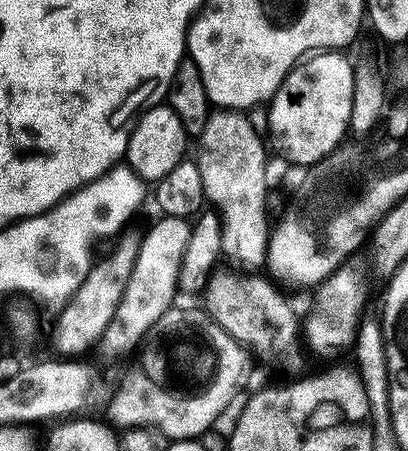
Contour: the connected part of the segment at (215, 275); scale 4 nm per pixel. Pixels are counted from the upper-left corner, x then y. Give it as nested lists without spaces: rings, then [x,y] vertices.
[[[220,264],[212,269],[202,293],[203,309],[216,324],[230,333],[233,340],[247,347],[252,346],[257,356],[264,360],[280,358],[294,351],[300,322],[282,296],[284,294],[265,275],[262,277],[262,274],[245,272],[229,265]]]

